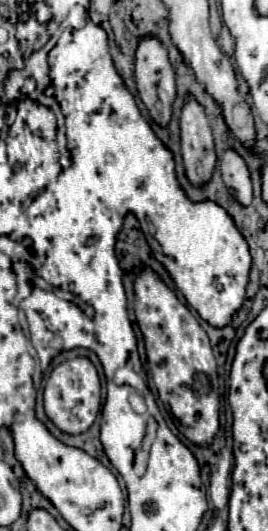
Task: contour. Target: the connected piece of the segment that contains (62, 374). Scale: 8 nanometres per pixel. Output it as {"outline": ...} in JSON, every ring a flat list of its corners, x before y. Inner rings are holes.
{"outline":[[76,357,54,367,44,389,44,409,58,429,62,429,68,435,84,433,94,423,100,407,102,407,100,377,90,359]]}

